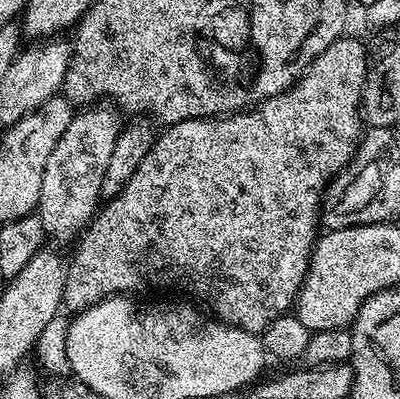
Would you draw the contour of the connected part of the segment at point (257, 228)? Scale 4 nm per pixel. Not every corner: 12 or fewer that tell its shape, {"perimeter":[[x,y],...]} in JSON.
{"perimeter":[[357,39],[168,124],[89,220],[69,313],[186,291],[290,314],[357,154]]}

